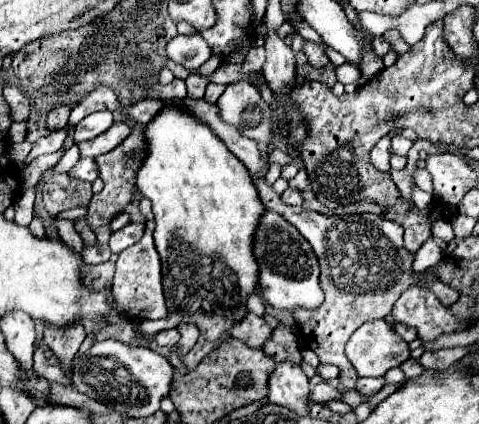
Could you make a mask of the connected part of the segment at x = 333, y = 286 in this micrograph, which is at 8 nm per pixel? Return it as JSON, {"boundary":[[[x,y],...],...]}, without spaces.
{"boundary":[[[100,85],[94,91],[90,91],[78,103],[78,107],[70,113],[70,123],[78,125],[86,115],[96,113],[96,111],[126,109],[130,119],[134,119],[140,125],[146,125],[166,105],[186,109],[196,119],[210,125],[212,133],[216,137],[220,137],[224,141],[224,145],[256,177],[254,185],[258,189],[258,195],[260,195],[264,207],[270,209],[270,211],[280,213],[312,245],[312,249],[314,249],[314,253],[316,253],[316,257],[320,261],[320,285],[322,285],[322,289],[326,293],[326,299],[324,299],[322,307],[318,307],[314,311],[306,311],[306,309],[294,311],[294,319],[298,323],[304,345],[308,349],[312,349],[322,363],[336,365],[340,369],[338,381],[342,383],[342,387],[346,391],[352,391],[356,387],[358,375],[356,375],[356,369],[352,367],[352,363],[344,355],[344,345],[348,343],[350,335],[362,323],[366,323],[370,319],[384,319],[386,315],[390,315],[390,311],[392,311],[394,303],[398,301],[398,297],[414,281],[420,281],[420,277],[424,277],[424,273],[416,273],[412,269],[414,253],[406,251],[406,247],[404,247],[404,241],[402,241],[404,229],[398,223],[388,221],[382,215],[374,215],[374,213],[344,215],[344,217],[330,215],[328,217],[328,215],[320,215],[320,213],[314,213],[314,211],[310,215],[302,207],[290,207],[290,205],[282,203],[282,199],[274,193],[274,189],[270,185],[266,185],[266,181],[264,181],[266,171],[264,171],[264,163],[260,159],[260,151],[258,151],[258,145],[254,143],[254,139],[246,139],[236,127],[230,127],[230,123],[222,123],[222,119],[218,117],[218,105],[208,103],[206,99],[190,99],[190,97],[184,97],[184,99],[144,99],[144,101],[134,103],[132,107],[122,107],[120,101],[116,99],[114,91],[110,87],[106,87],[106,85]]]}

